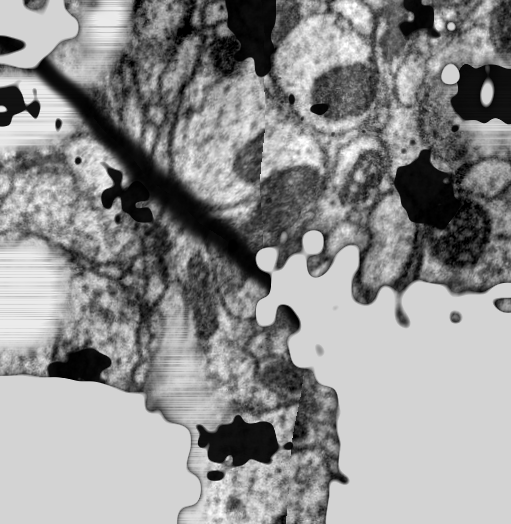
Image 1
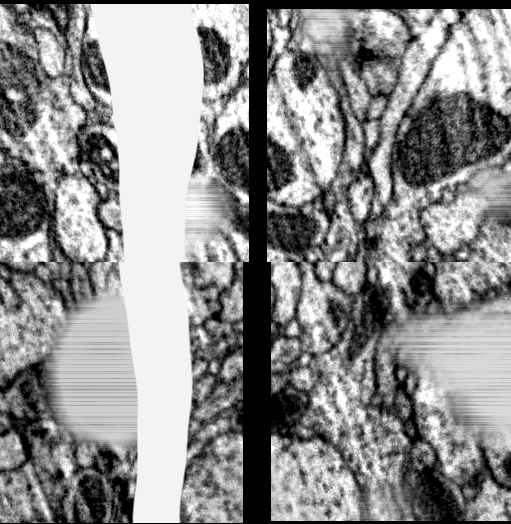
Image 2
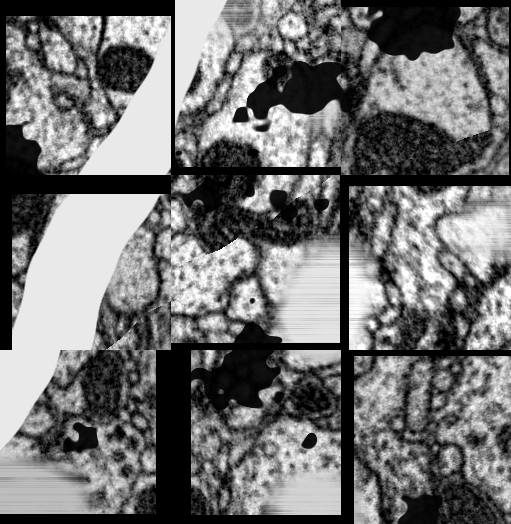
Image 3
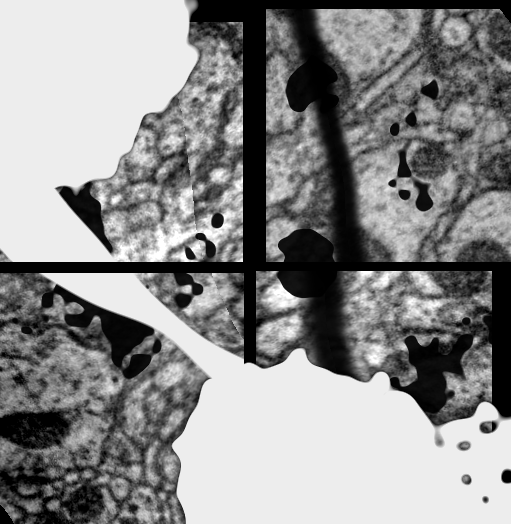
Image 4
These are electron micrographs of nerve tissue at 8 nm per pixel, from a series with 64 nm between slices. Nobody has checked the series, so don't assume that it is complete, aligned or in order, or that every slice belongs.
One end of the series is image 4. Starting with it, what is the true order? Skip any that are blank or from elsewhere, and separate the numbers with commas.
4, 3, 2, 1

